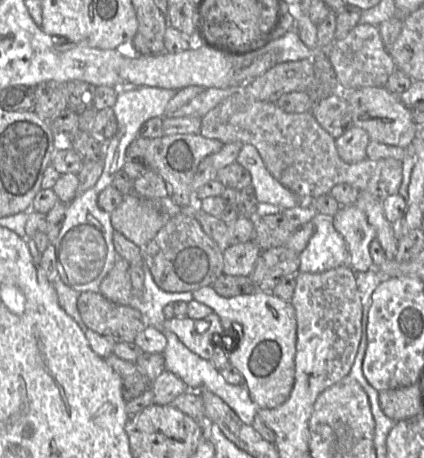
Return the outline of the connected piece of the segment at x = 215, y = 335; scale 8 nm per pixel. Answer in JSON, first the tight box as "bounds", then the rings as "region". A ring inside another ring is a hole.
{"bounds":[164,313,224,360],"region":[[[215,313],[202,319],[165,319],[164,328],[176,334],[190,351],[205,360],[212,359],[219,336],[224,332],[221,319]]]}

